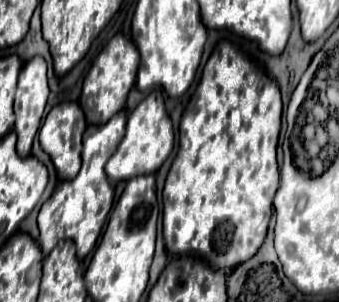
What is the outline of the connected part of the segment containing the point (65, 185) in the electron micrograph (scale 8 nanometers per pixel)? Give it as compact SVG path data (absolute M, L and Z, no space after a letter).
M118 112L110 118L104 126L88 126L84 132L84 148L82 148L82 168L74 180L60 182L56 186L56 192L48 202L44 202L40 214L38 214L38 226L40 226L40 248L46 254L52 252L52 248L60 240L74 240L78 258L84 260L88 252L96 246L98 236L102 234L102 228L106 224L108 212L113 208L114 189L108 182L108 176L104 174L104 164L112 156L112 150L120 144L120 138L124 136L124 122L126 112Z

